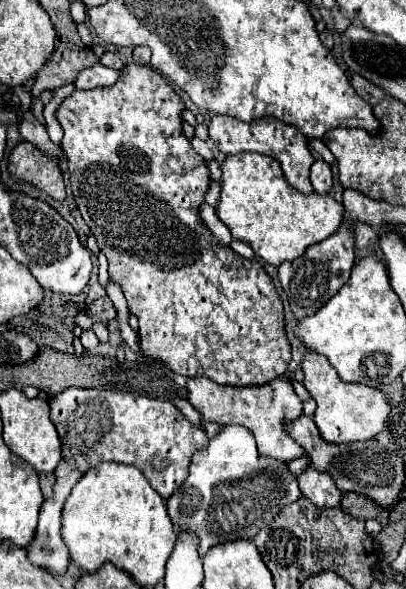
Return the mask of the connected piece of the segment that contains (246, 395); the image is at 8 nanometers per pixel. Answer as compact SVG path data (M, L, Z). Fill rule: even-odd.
M188 378L188 402L200 412L204 422L246 426L254 434L262 456L290 462L304 454L302 446L296 444L284 430L284 422L302 414L302 400L296 396L288 378L274 378L262 386L220 386L210 378Z

